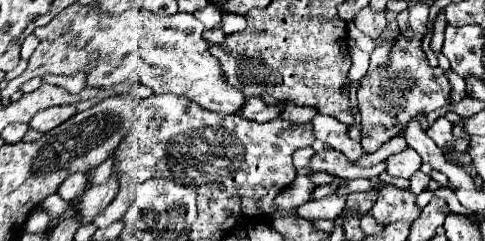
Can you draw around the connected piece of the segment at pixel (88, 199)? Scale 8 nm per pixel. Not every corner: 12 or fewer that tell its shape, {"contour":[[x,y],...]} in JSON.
{"contour":[[118,174],[84,192],[78,212],[90,224],[118,194]]}

